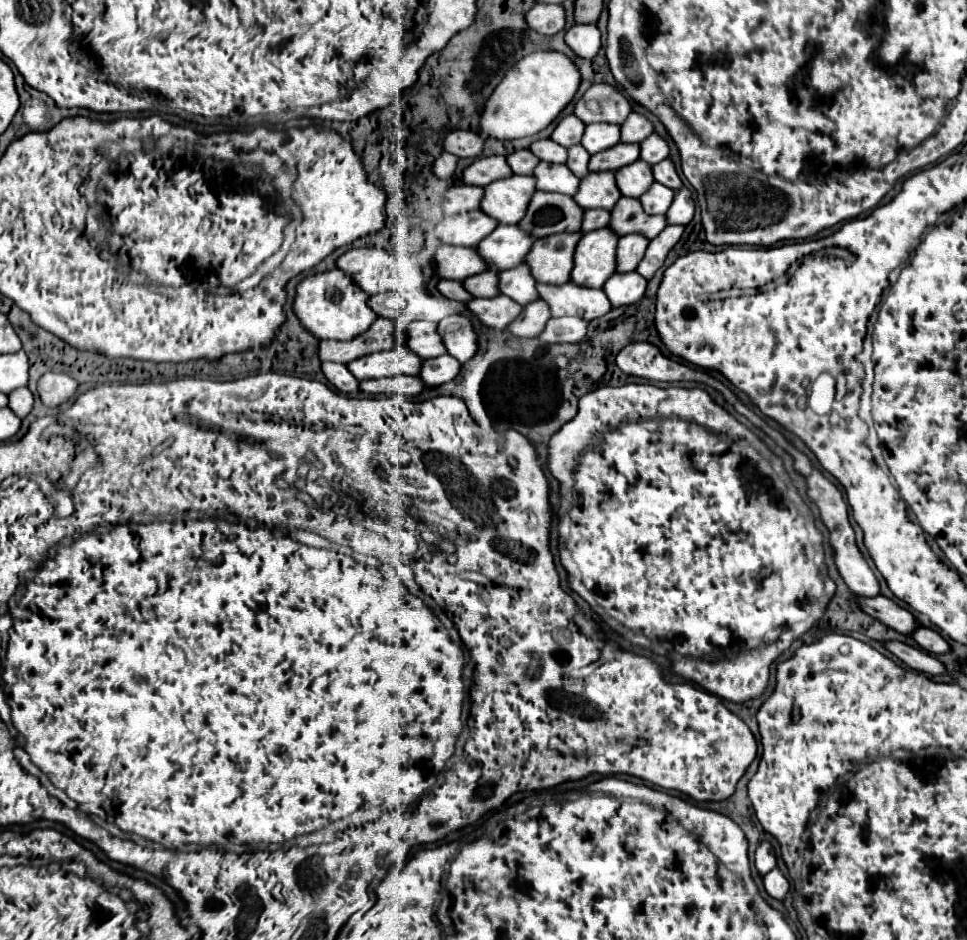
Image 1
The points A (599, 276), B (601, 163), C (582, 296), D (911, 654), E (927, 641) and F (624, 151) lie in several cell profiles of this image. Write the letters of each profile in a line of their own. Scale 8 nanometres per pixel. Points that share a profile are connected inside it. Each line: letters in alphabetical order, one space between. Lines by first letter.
A
B F
C
D
E

